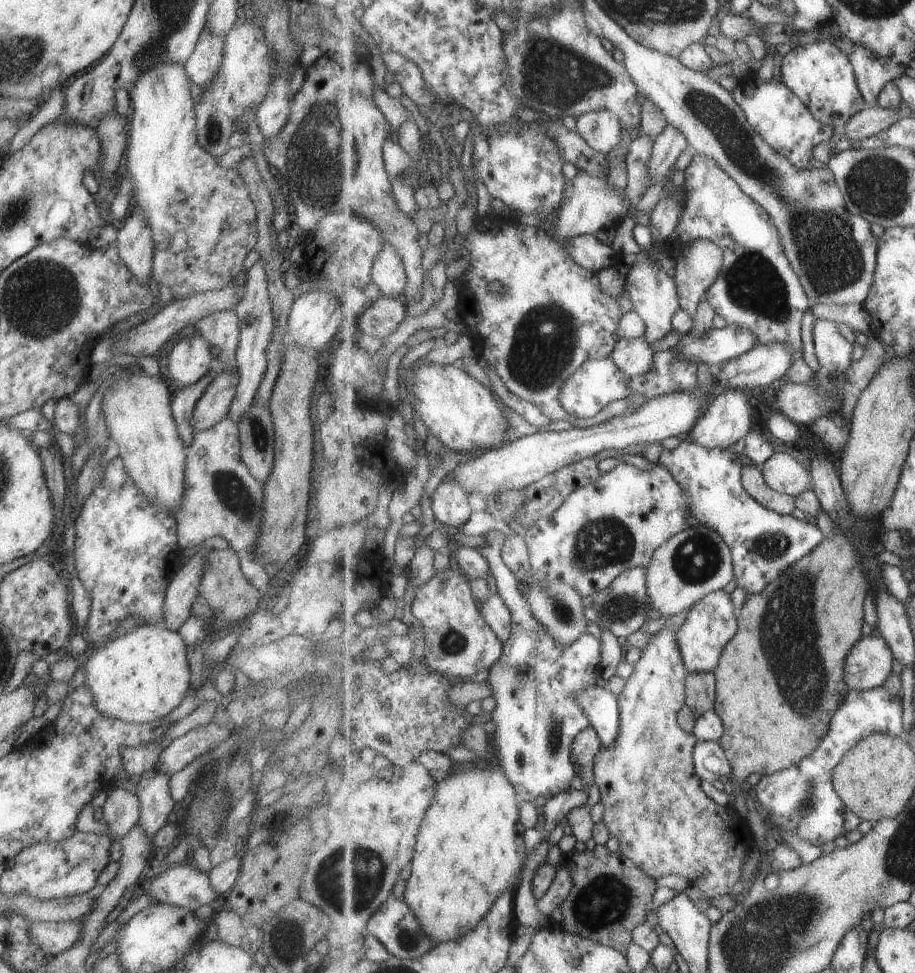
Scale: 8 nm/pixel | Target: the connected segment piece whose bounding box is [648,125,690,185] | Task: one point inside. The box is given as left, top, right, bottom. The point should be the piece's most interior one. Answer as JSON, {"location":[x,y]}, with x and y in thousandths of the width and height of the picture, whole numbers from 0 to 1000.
{"location":[729,152]}

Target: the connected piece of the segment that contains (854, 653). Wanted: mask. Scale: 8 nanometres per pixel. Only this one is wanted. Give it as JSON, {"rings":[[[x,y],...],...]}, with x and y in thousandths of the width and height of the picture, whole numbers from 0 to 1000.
{"rings":[[[942,655],[926,673],[923,687],[928,707],[946,710],[966,705],[976,689],[976,675],[968,656]]]}

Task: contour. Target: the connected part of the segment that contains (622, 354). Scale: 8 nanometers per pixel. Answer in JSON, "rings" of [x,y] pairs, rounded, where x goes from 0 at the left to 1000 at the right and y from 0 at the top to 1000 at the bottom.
{"rings":[[[705,346],[697,348],[679,347],[668,368],[682,387],[705,384],[715,375],[715,364]]]}

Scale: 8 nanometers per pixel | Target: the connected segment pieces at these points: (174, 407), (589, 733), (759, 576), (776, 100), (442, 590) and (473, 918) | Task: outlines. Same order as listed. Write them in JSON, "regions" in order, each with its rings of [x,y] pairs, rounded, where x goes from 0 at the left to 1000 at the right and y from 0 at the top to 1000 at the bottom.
{"regions":[[[[224,384],[214,394],[202,396],[200,401],[186,410],[188,429],[196,450],[203,460],[210,453],[210,446],[213,443],[209,436],[212,417],[215,410],[222,405],[222,400],[232,393],[232,388],[228,384]]],[[[646,744],[632,754],[626,765],[628,786],[633,789],[631,798],[635,800],[637,807],[645,809],[650,804],[649,779],[659,769],[659,764],[652,749]]],[[[751,450],[734,462],[725,461],[720,475],[730,480],[753,509],[754,539],[772,541],[792,554],[802,573],[805,603],[814,605],[819,613],[831,609],[902,553],[893,540],[855,529],[825,514],[813,501],[811,481],[815,474],[807,466],[767,459]]],[[[819,74],[819,78],[808,84],[808,88],[800,94],[801,99],[815,115],[819,127],[825,131],[830,138],[834,139],[836,146],[839,146],[848,155],[860,161],[870,172],[874,174],[886,173],[889,166],[889,154],[897,148],[910,142],[915,136],[911,129],[899,127],[882,111],[881,105],[856,83],[851,84],[844,78],[837,83],[826,81],[826,74]]],[[[490,583],[477,588],[475,592],[463,600],[456,610],[447,627],[464,642],[466,647],[466,680],[470,689],[480,690],[491,695],[495,700],[507,700],[519,695],[521,691],[537,687],[551,671],[551,660],[544,652],[532,641],[526,630],[526,623],[515,610],[515,595],[501,586]]],[[[532,787],[530,791],[518,790],[499,797],[491,795],[491,800],[479,806],[474,823],[467,834],[467,839],[462,842],[461,851],[457,857],[452,884],[449,888],[449,900],[445,904],[440,923],[449,931],[449,935],[452,935],[452,938],[457,941],[457,947],[478,971],[480,969],[499,967],[509,960],[513,960],[514,957],[519,956],[523,949],[532,941],[532,938],[536,937],[541,926],[558,910],[562,908],[566,909],[570,903],[570,894],[577,881],[577,874],[575,873],[575,851],[570,846],[568,836],[569,822],[566,820],[566,813],[562,805],[550,794],[545,793],[545,791],[539,791],[539,787]]]]}

